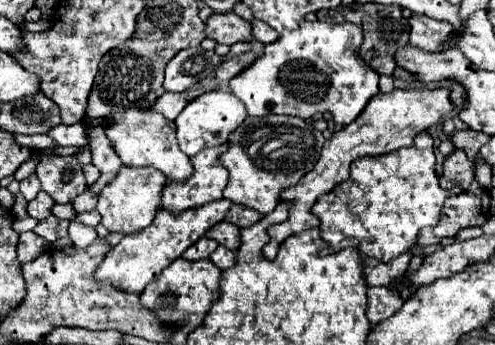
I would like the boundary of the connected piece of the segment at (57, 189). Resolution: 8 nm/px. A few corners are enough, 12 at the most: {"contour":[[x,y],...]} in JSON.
{"contour":[[43,156],[35,174],[59,204],[87,188],[73,156]]}

